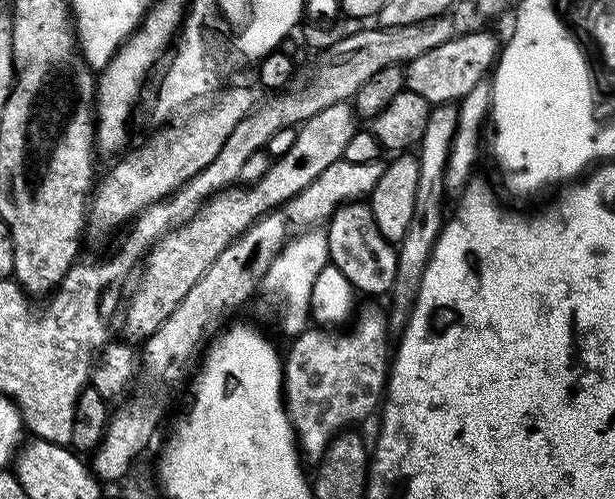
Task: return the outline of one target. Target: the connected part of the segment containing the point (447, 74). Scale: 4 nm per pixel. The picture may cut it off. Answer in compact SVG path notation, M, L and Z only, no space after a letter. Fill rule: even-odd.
M484 30L462 34L455 40L447 41L446 44L441 44L438 48L433 48L408 63L405 69L406 89L422 95L433 106L448 105L462 100L478 82L484 79L496 63L499 42L497 44L489 33L490 31Z

